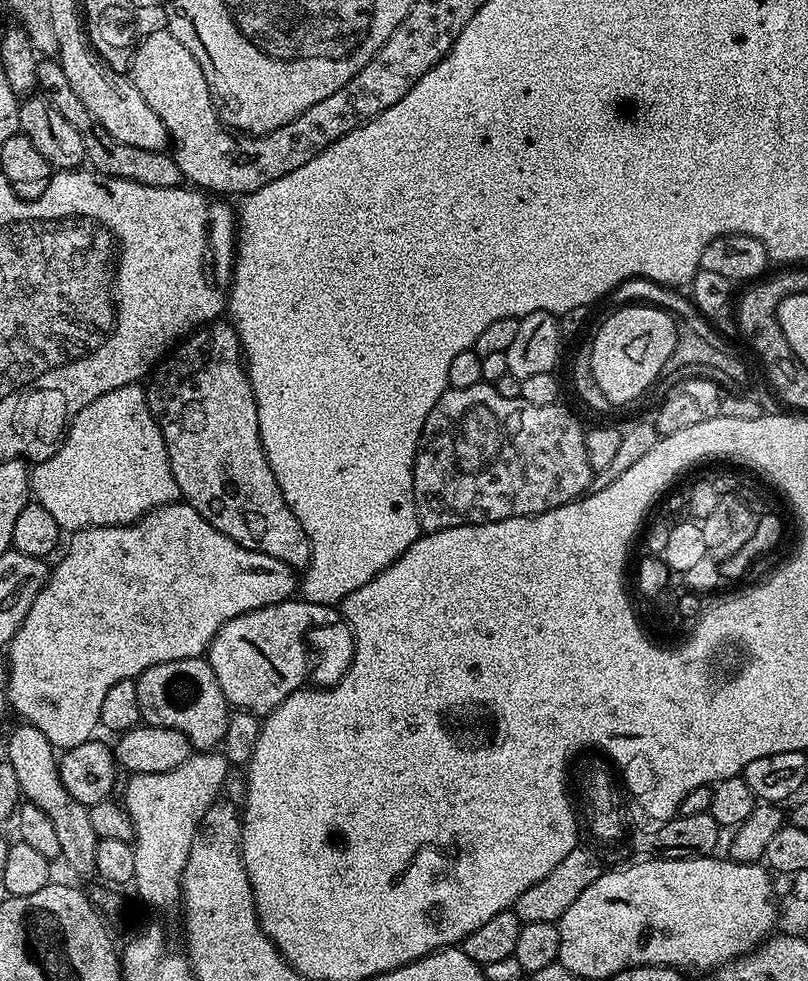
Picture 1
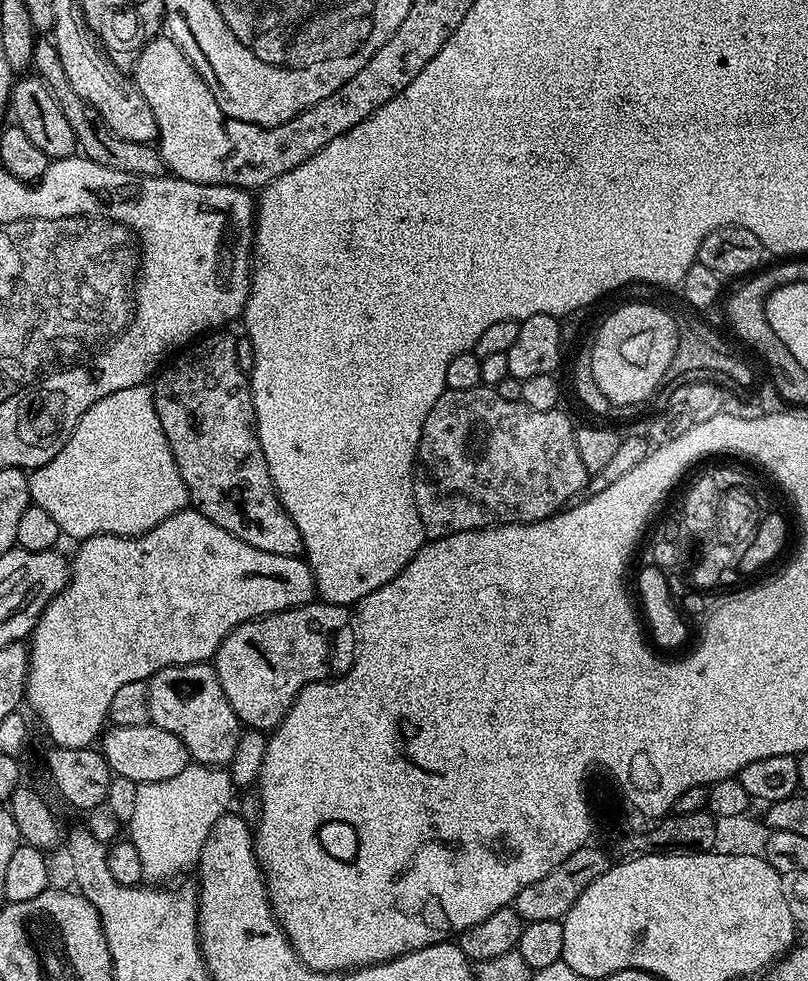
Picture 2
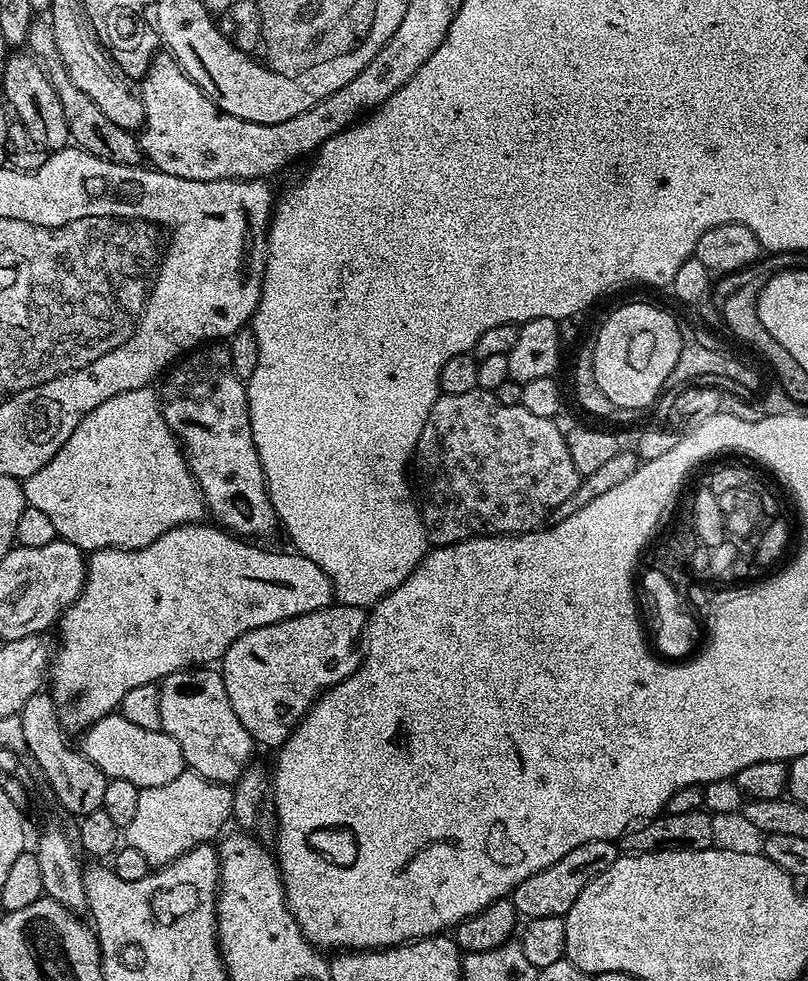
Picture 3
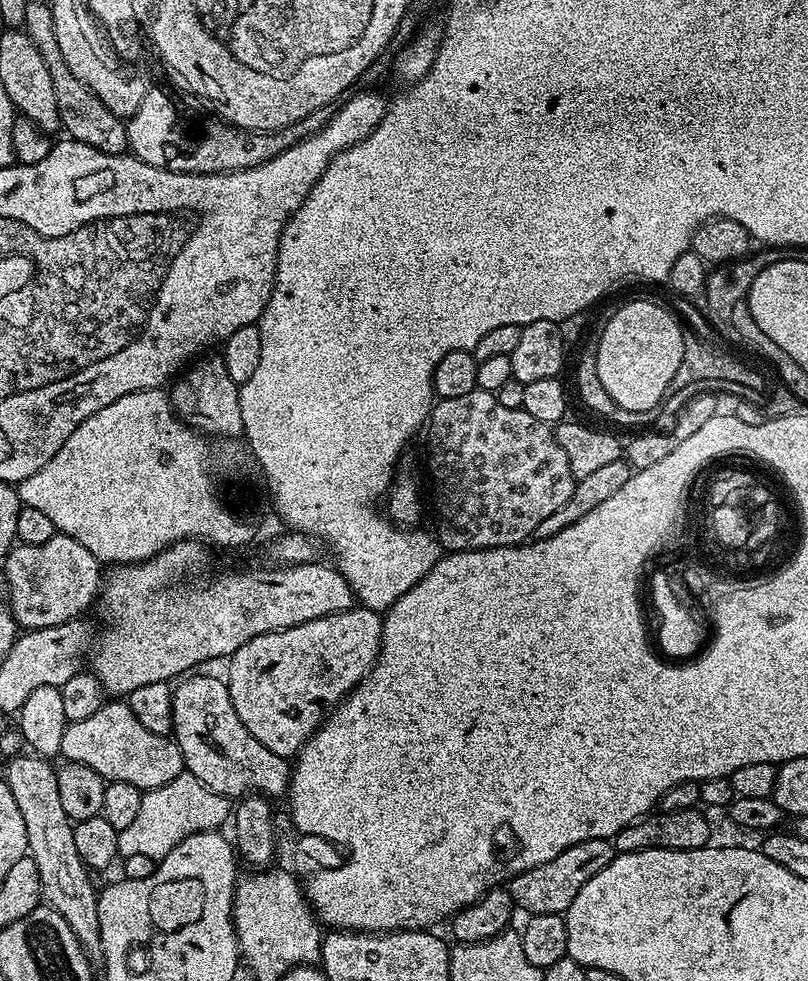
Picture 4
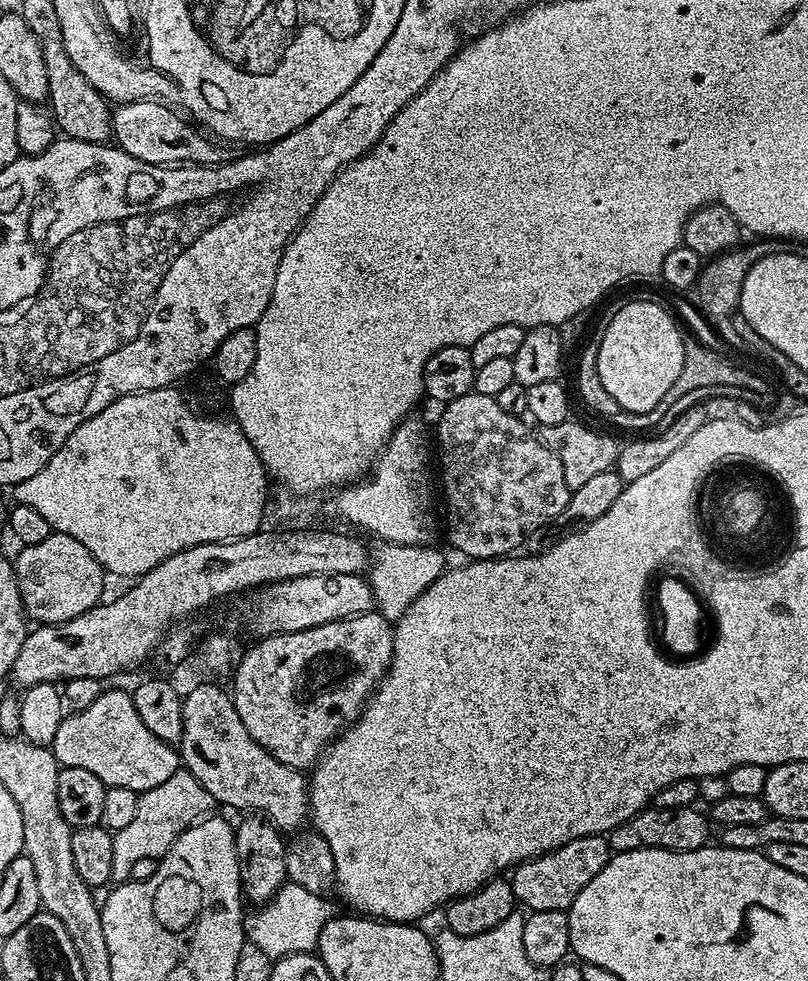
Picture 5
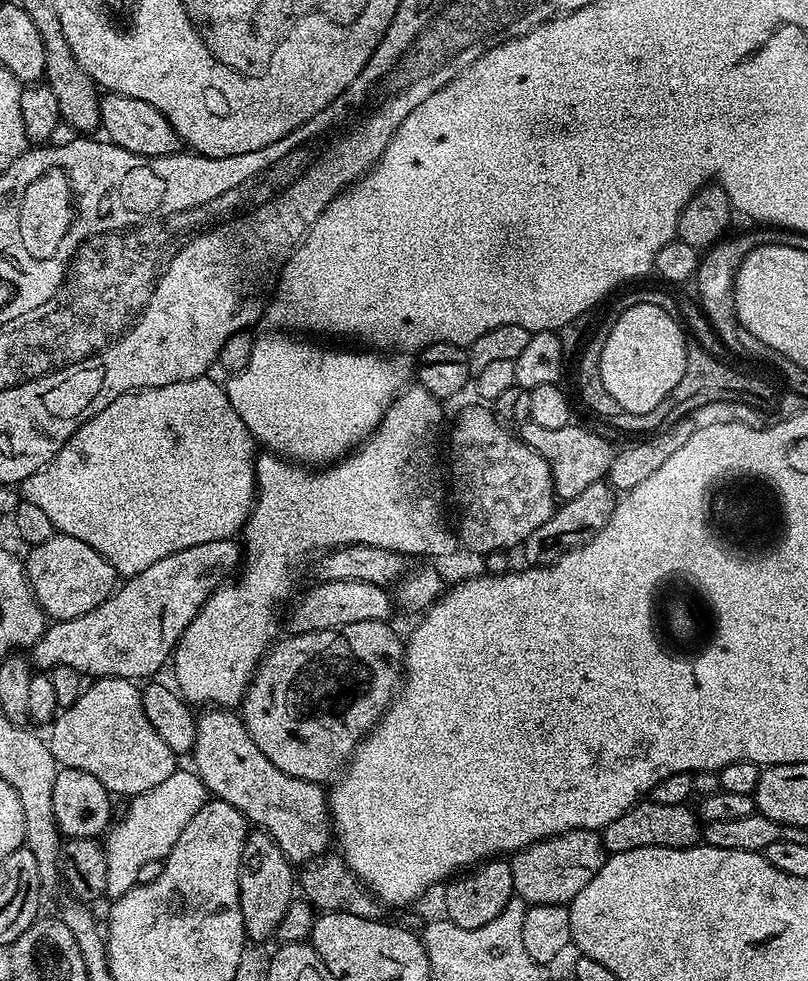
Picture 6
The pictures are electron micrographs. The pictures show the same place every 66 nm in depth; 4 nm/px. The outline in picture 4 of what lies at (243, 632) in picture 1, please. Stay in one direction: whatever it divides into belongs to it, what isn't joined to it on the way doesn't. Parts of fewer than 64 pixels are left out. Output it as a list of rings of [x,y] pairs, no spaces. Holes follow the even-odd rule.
[[[353,606],[344,612],[314,618],[314,622],[302,622],[302,626],[290,626],[281,632],[250,638],[250,642],[227,661],[226,683],[230,702],[234,702],[238,718],[242,718],[242,726],[246,726],[246,730],[266,746],[266,750],[285,758],[295,757],[300,747],[320,729],[325,715],[367,676],[370,662],[375,662],[380,656],[383,625],[381,613]]]

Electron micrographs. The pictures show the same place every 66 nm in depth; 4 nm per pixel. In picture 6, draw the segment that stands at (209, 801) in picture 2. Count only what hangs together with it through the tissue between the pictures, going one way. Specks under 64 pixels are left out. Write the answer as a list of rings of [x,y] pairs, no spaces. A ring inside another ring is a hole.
[[[177,770],[159,786],[129,801],[124,818],[109,829],[104,840],[106,854],[105,895],[116,899],[137,885],[138,871],[143,864],[163,860],[198,810],[208,802],[210,793],[193,771]]]

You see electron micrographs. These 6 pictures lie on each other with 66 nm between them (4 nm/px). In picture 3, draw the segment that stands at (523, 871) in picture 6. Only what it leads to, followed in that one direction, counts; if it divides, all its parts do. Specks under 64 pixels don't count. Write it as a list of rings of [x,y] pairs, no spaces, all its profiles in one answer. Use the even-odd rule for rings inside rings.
[[[595,840],[594,842],[582,842],[566,858],[558,858],[554,866],[546,866],[546,870],[538,870],[530,874],[530,878],[522,881],[510,894],[512,905],[521,917],[533,920],[534,918],[550,918],[551,916],[564,917],[574,906],[574,898],[598,878],[598,874],[603,874],[605,870],[610,870],[614,866],[618,855],[617,845],[611,840]]]

